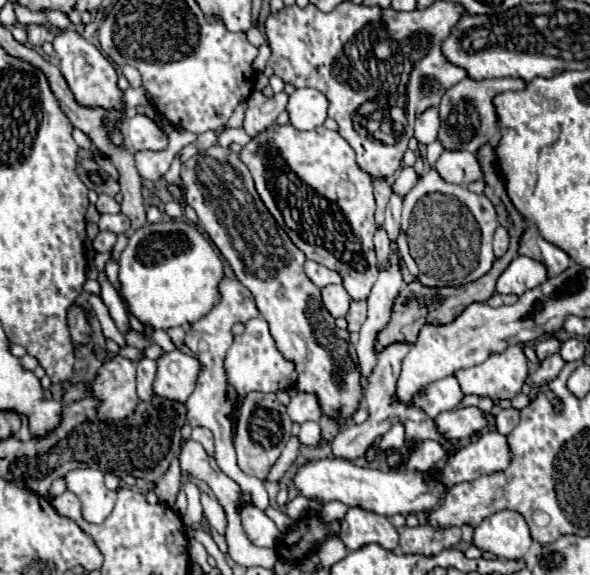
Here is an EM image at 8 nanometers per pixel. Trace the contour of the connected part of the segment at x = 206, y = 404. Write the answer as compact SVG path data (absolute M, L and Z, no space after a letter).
M224 277L218 285L220 291L220 303L202 319L198 319L196 323L190 325L190 329L186 331L186 339L184 343L198 355L198 361L202 363L202 371L198 377L194 392L190 395L190 399L186 401L188 407L188 423L192 427L208 427L214 433L214 441L216 441L216 461L220 465L220 469L234 479L240 489L244 493L250 493L250 499L256 507L260 507L262 511L270 507L268 501L268 493L264 487L264 481L250 477L246 473L242 473L236 465L236 453L234 453L234 445L232 445L232 411L234 411L234 402L237 400L238 395L233 387L228 383L222 361L226 351L230 349L234 335L232 335L232 325L238 321L250 321L254 317L258 317L258 309L254 303L252 293L238 281L238 279L228 279Z

